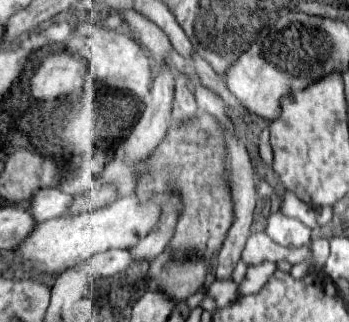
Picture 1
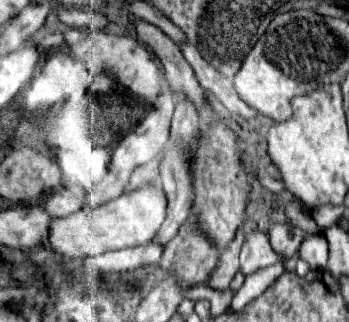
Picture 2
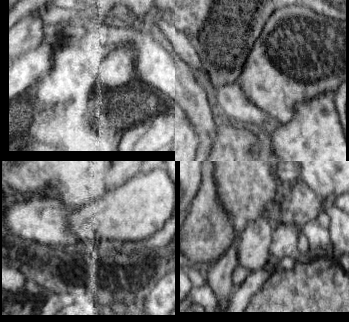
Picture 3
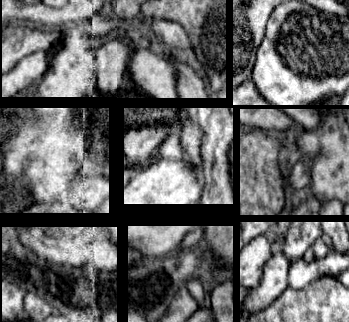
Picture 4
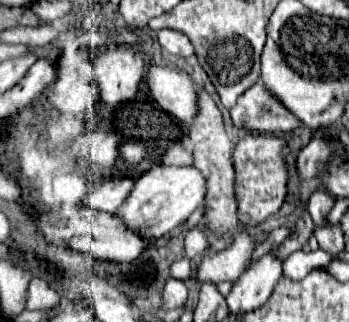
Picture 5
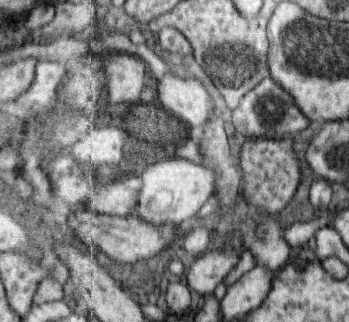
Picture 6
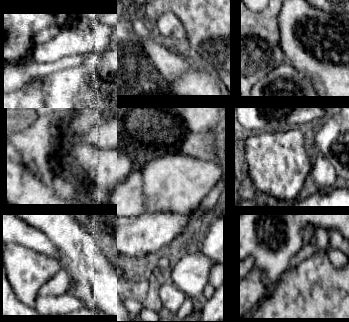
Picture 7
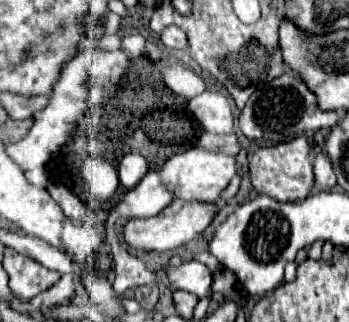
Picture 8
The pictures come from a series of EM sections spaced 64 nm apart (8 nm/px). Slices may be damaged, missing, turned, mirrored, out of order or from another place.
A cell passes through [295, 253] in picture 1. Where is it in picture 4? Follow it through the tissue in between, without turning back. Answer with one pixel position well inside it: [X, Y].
[247, 270]

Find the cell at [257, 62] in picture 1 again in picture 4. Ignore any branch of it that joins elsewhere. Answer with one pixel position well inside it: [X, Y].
[308, 59]

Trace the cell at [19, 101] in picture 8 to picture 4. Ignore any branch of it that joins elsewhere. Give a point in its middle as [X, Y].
[18, 42]

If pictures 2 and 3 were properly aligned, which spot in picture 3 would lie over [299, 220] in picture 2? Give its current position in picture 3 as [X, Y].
[304, 209]

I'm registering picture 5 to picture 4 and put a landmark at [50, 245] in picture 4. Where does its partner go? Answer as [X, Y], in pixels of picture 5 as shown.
[48, 233]

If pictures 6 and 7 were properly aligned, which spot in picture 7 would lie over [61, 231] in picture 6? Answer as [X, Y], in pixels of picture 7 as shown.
[64, 224]

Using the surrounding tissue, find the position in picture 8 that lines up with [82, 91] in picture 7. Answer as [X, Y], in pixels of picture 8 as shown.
[78, 78]

